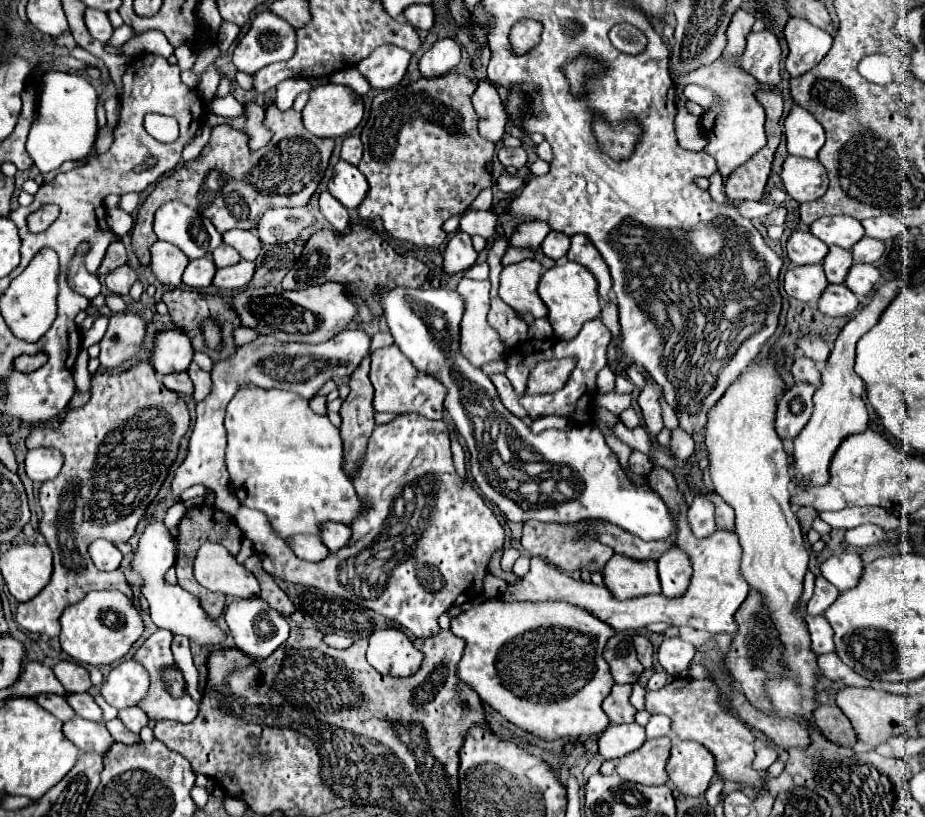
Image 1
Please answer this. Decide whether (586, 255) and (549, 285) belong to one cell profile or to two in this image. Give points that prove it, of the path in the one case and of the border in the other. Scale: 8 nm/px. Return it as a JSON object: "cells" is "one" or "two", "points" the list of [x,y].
{"cells":"two","points":[[566,259],[584,265],[593,273],[598,283],[600,300],[603,303]]}

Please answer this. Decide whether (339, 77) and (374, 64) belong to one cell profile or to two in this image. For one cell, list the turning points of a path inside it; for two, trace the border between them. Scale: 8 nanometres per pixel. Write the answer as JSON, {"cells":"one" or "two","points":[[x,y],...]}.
{"cells":"two","points":[[354,66],[356,70],[359,70],[365,76],[365,79],[367,79],[367,81],[372,85],[372,88],[375,90],[375,92]]}

